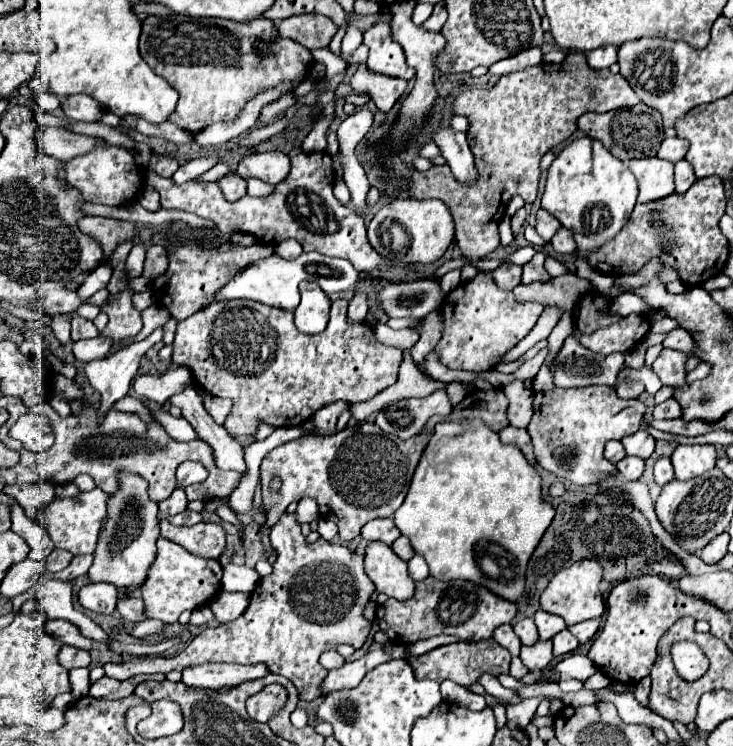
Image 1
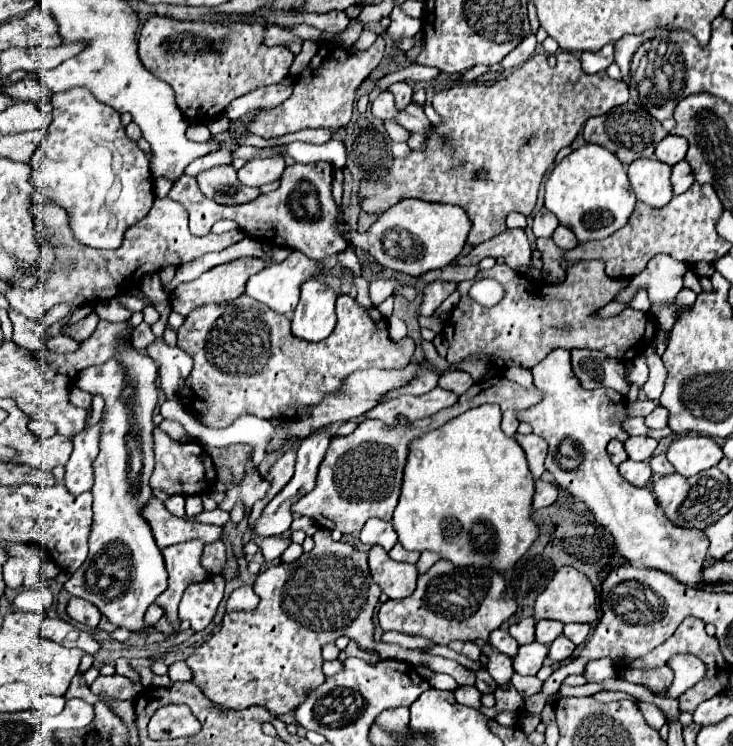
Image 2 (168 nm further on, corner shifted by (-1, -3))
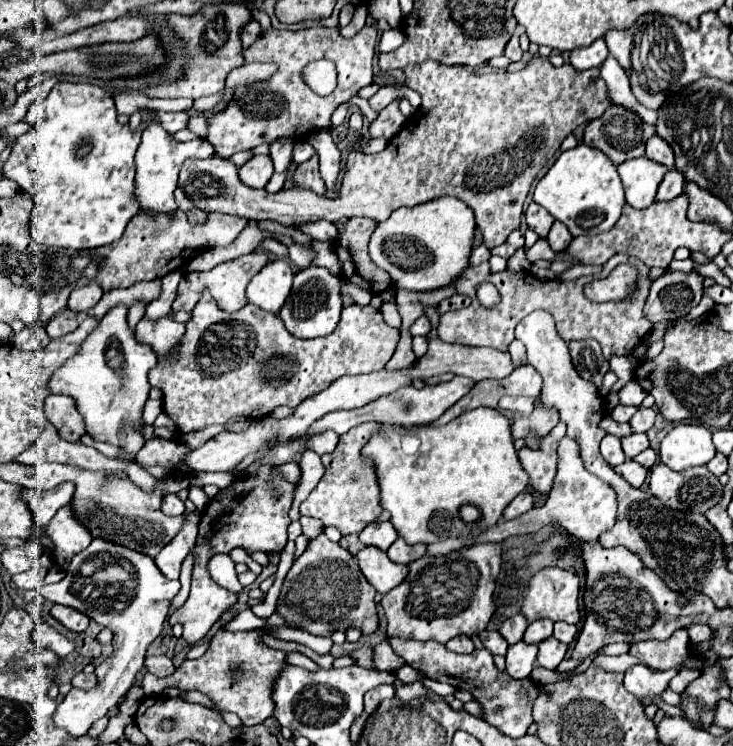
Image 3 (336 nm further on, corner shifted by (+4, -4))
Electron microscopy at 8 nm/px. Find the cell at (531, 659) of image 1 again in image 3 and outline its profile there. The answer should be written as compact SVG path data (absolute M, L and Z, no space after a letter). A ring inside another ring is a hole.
M525 641L509 645L507 673L513 679L527 679L535 667L535 659L537 659L537 645L527 645Z

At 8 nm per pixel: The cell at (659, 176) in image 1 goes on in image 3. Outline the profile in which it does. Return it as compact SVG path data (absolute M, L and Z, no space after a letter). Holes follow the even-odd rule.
M647 157L625 161L617 167L623 187L625 187L625 201L635 209L647 209L655 203L657 187L667 173L665 165L659 165Z

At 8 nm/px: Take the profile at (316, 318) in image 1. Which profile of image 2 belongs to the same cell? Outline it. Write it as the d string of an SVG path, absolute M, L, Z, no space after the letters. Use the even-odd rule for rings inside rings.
M314 276L308 278L302 284L302 296L292 316L292 334L308 342L328 338L336 326L336 298L336 292L328 284Z

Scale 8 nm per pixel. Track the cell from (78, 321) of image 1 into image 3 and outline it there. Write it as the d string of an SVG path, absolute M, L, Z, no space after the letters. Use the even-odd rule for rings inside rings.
M63 309L57 313L49 323L47 323L47 333L49 337L63 337L67 333L73 333L79 327L79 317L71 309Z

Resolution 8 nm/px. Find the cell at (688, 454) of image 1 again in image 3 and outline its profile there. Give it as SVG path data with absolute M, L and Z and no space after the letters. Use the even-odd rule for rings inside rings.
M677 425L661 441L659 457L673 471L707 465L707 461L715 457L711 431L703 425Z

